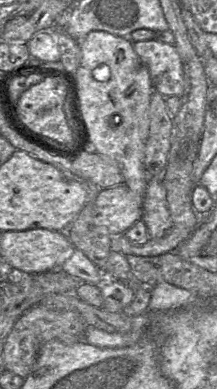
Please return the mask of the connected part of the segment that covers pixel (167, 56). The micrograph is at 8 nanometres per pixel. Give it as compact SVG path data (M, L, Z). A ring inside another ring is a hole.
M154 39L133 42L133 49L148 68L154 91L164 97L185 93L185 75L174 44Z

